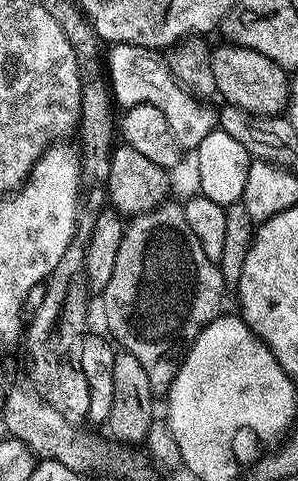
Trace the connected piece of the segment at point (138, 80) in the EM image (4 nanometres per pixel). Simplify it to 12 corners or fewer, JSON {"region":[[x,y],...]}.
{"region":[[112,44],[116,106],[158,107],[184,151],[217,128],[158,52]]}

